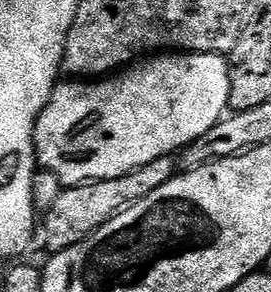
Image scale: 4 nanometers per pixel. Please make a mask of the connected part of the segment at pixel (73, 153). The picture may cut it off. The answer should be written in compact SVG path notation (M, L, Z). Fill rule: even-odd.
M184 52L182 54L155 54L142 62L132 63L118 74L108 75L106 78L96 79L94 82L67 82L60 83L52 92L50 100L43 108L39 119L35 121L35 159L40 169L49 171L62 180L64 185L86 184L92 180L112 180L121 178L149 162L159 160L163 156L171 156L187 147L205 130L213 127L218 120L223 119L229 108L231 98L231 69L228 61L222 55L213 52Z

